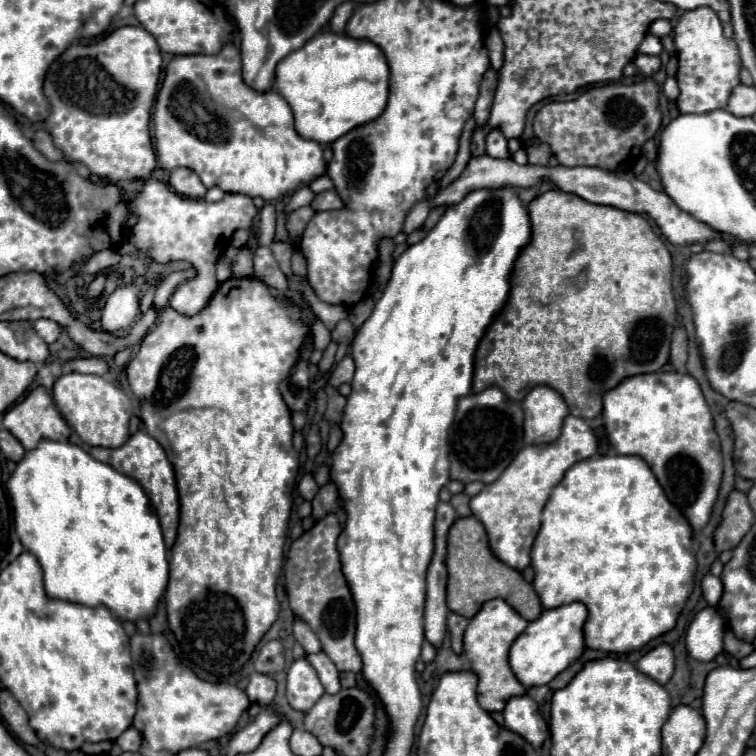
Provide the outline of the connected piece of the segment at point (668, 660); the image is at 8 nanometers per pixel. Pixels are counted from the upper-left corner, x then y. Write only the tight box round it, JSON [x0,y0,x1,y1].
[636,644,674,684]

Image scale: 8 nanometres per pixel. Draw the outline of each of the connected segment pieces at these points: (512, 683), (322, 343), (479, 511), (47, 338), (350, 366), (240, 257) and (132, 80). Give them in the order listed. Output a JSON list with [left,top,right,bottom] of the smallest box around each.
[[464,598,528,712],[312,318,330,350],[472,416,598,570],[34,318,60,342],[330,354,356,386],[224,246,252,276],[44,26,162,182]]

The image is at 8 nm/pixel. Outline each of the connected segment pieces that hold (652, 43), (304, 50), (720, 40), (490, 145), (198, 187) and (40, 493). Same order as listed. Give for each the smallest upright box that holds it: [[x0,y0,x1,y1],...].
[[638,34,662,54],[274,31,388,144],[674,6,740,112],[486,130,510,158],[170,168,206,198],[6,440,168,622]]

